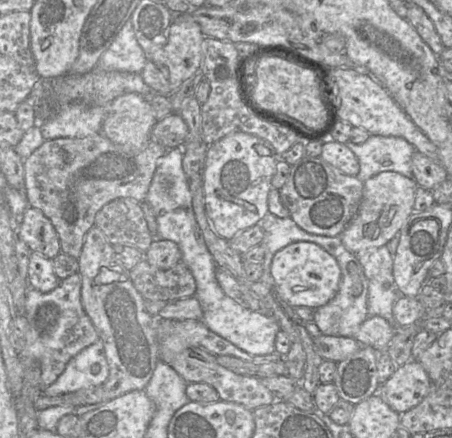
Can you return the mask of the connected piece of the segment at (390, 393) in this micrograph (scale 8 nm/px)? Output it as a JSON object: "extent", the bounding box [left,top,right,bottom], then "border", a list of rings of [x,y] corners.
{"extent":[377,360,430,414],"border":[[[409,360],[398,367],[378,388],[377,394],[395,412],[402,414],[417,406],[428,394],[430,379],[420,362]]]}

